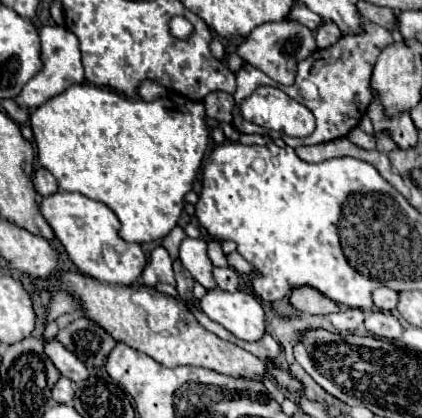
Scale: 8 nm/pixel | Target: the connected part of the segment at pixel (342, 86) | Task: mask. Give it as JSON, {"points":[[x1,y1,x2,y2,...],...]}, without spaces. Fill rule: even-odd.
{"points":[[363,20,363,38,355,38,355,34,351,34,351,38,347,38,347,34,343,34,339,38,339,42,335,42,333,46,325,48,325,50,315,50,313,54,309,54,303,62,299,62,299,70,297,70,297,82,301,80,311,80,317,88,319,88,319,98,313,100,313,102,305,102,297,90,297,86,279,86,275,80,271,80,267,74,263,74,261,70,253,68,251,64,243,64,241,70,237,72,237,90,233,94,235,98,235,110,233,110,233,126,243,132,243,134,267,134,272,139,281,138,287,146,295,148,295,146,301,146,301,144,323,144,323,142,329,142,329,140,335,140,335,138,345,138,361,120,363,112,367,112,367,106,369,102,373,100,373,94,371,94,371,88,369,88,369,78,371,78,371,70,377,62,377,56,383,52,383,48,391,46,395,40,393,40,393,34,369,20],[259,86,279,86,283,92,287,92,289,96,293,96,295,100,299,100,301,104,305,104,313,116,317,118,317,128,311,136,307,138,290,138,289,136,283,136,279,132,273,132,271,130,265,130,265,128,259,128,255,126,253,122,247,122,241,114,239,114,239,106,241,102,251,96,251,92]]}

